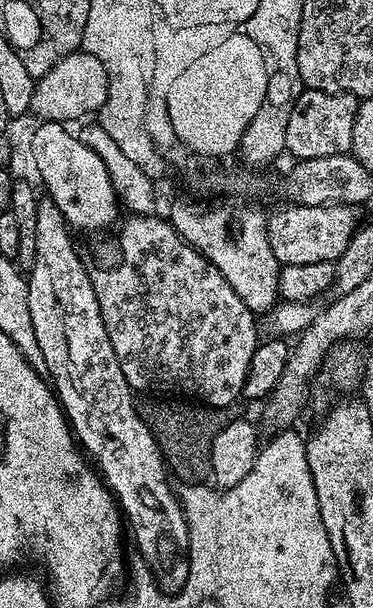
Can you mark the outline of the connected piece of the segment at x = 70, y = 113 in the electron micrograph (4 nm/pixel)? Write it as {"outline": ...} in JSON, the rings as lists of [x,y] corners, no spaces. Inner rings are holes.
{"outline":[[[83,51],[70,53],[38,78],[34,87],[31,112],[37,113],[40,121],[79,122],[100,112],[106,103],[107,87],[107,71],[102,61]]]}

